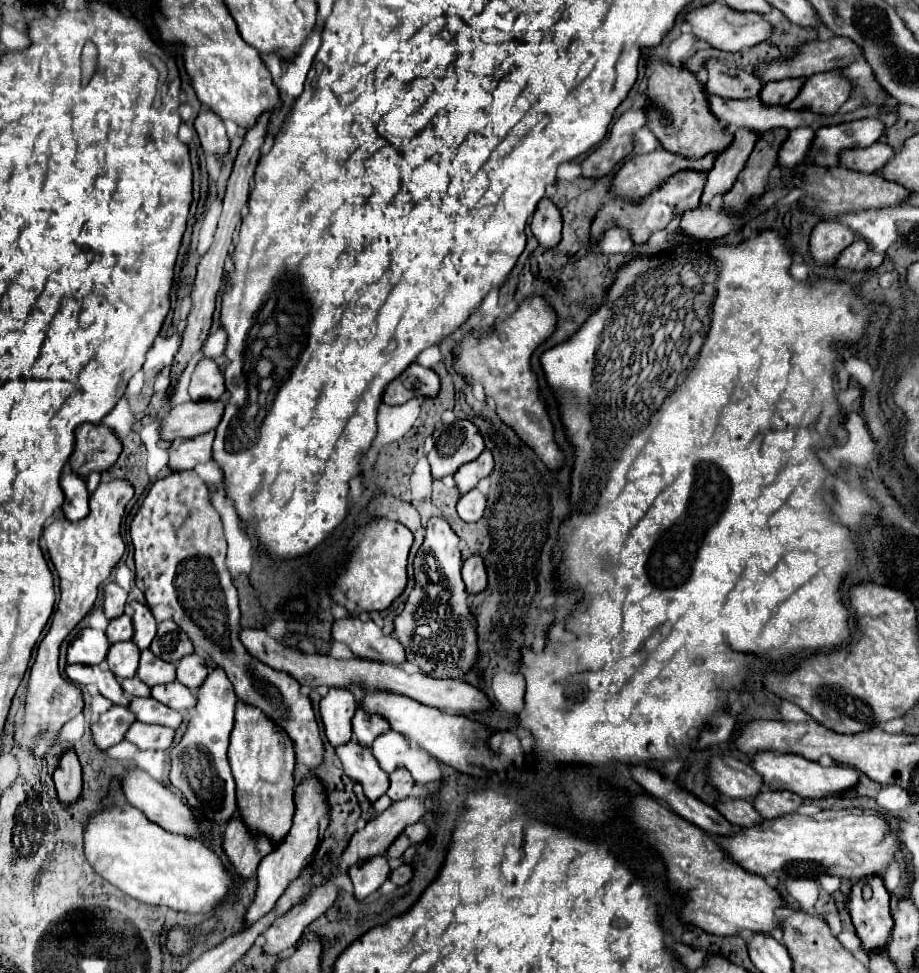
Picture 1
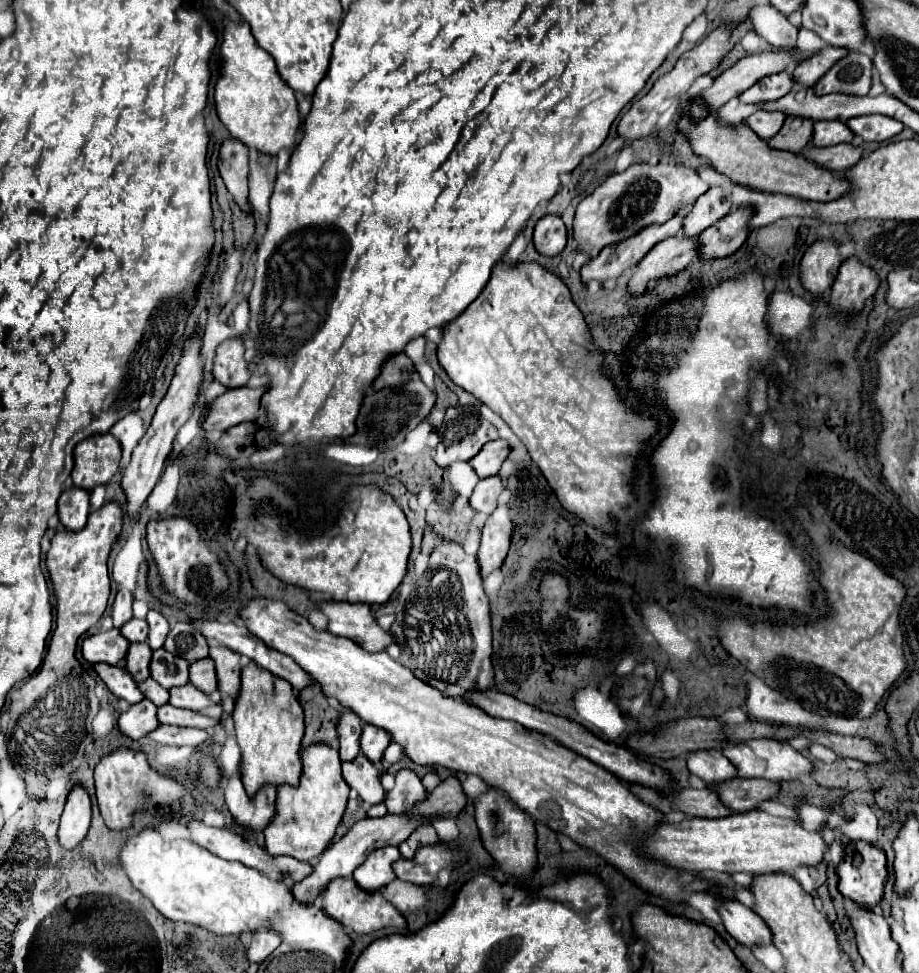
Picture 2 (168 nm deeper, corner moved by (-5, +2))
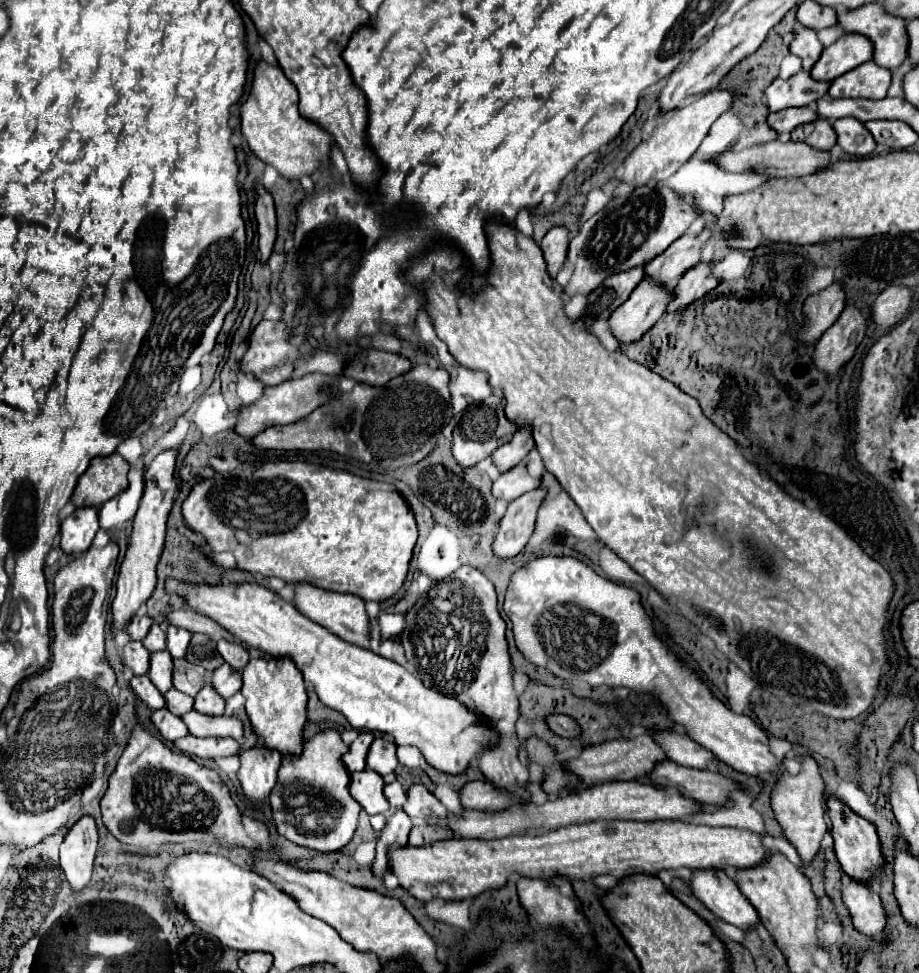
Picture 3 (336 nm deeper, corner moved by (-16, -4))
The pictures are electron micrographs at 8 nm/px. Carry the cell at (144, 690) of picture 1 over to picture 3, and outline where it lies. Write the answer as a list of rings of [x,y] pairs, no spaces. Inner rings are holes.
[[[176,689],[166,691],[166,693],[164,693],[164,699],[166,699],[166,709],[168,709],[170,713],[178,715],[178,717],[184,715],[184,713],[188,713],[188,711],[192,709],[192,703],[194,703],[192,697],[188,697],[188,695],[184,695],[184,693],[176,691]]]

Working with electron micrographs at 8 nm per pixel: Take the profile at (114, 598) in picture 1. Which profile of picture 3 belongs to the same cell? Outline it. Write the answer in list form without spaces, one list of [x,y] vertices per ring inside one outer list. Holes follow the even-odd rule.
[[[134,615],[134,617],[130,619],[130,623],[126,625],[126,631],[128,631],[128,635],[130,635],[134,641],[142,641],[152,623],[154,623],[154,621],[152,621],[148,615],[142,615],[142,617],[140,617],[140,615]]]

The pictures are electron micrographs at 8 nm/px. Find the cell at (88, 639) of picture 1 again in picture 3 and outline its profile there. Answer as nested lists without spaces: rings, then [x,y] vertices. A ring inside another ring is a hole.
[[[128,641],[122,653],[122,663],[124,667],[132,669],[134,675],[146,675],[148,673],[148,651],[144,649],[144,645],[140,641]]]

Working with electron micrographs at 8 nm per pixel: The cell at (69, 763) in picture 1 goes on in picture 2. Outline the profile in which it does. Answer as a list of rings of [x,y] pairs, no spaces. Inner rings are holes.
[[[75,785],[67,797],[61,823],[59,823],[59,843],[63,849],[73,851],[87,835],[91,821],[91,801],[81,785]]]

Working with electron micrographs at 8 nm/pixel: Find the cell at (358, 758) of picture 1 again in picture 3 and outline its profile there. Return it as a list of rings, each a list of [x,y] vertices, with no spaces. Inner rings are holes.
[[[370,769],[350,775],[350,795],[368,815],[384,813],[390,807],[388,799],[384,797],[384,779]]]

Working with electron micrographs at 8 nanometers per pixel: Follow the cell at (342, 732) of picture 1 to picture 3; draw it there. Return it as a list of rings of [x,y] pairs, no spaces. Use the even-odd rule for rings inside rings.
[[[360,731],[358,739],[350,745],[348,753],[342,757],[342,761],[350,773],[366,769],[366,753],[368,753],[368,747],[372,741],[374,741],[374,735],[370,731]]]

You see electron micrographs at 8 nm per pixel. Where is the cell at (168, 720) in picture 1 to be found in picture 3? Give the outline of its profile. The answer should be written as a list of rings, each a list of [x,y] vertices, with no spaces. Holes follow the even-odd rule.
[[[192,709],[180,719],[186,723],[190,735],[194,737],[242,737],[242,721],[236,717],[210,717]]]

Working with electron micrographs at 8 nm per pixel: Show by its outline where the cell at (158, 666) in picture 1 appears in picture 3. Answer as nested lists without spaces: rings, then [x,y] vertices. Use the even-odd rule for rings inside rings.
[[[174,659],[174,689],[194,697],[206,685],[206,671],[204,667],[192,665],[186,659]]]

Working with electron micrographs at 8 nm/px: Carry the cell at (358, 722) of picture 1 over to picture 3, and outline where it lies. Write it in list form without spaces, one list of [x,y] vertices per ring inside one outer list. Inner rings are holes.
[[[382,737],[374,739],[374,743],[370,745],[370,751],[368,751],[366,765],[368,765],[368,769],[372,769],[372,771],[376,771],[380,775],[392,773],[398,767],[396,745],[386,741],[386,739],[382,739]]]

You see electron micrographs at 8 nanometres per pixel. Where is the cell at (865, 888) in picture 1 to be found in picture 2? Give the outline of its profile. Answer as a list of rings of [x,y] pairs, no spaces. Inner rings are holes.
[[[849,841],[845,843],[843,857],[837,865],[839,891],[841,895],[865,905],[865,909],[873,909],[879,905],[883,895],[883,883],[887,879],[885,867],[885,851],[867,843],[867,841]],[[855,853],[859,863],[855,865]]]

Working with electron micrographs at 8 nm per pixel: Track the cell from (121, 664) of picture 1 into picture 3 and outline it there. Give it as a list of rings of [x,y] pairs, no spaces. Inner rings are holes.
[[[158,651],[150,655],[148,677],[158,687],[160,693],[172,687],[172,657],[168,655],[168,651]]]

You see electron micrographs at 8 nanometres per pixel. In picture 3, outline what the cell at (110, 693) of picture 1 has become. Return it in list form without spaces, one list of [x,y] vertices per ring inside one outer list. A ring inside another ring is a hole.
[[[146,675],[132,677],[132,679],[128,681],[128,685],[130,685],[130,689],[134,691],[134,695],[136,695],[140,701],[144,701],[152,711],[154,711],[154,709],[162,709],[162,707],[166,705],[162,693],[152,685],[152,681],[150,681]]]

